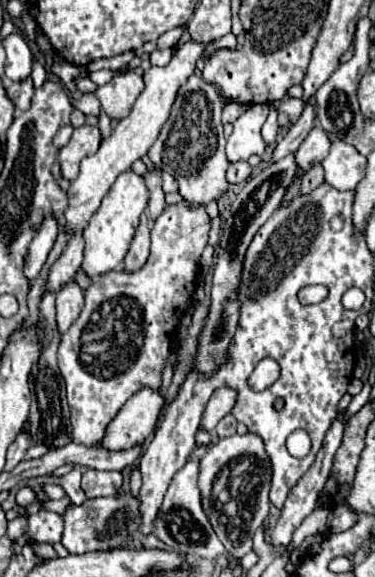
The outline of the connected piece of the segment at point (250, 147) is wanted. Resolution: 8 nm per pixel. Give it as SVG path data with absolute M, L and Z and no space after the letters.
M253 104L243 116L233 122L233 134L227 140L227 160L247 160L251 154L263 154L265 142L261 138L261 126L267 120L269 106Z

